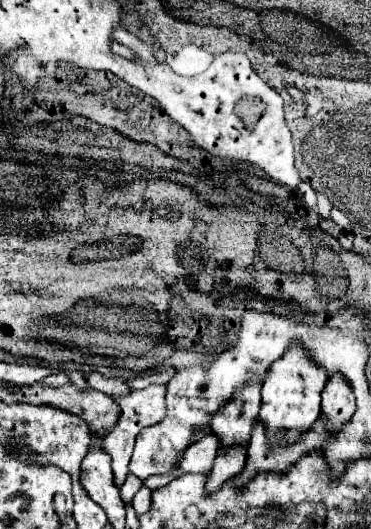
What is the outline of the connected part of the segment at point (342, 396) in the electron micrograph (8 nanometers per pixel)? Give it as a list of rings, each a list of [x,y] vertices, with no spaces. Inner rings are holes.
[[[335,375],[327,381],[323,389],[321,417],[325,419],[325,429],[333,435],[337,433],[355,413],[355,397],[351,387],[341,375]]]

